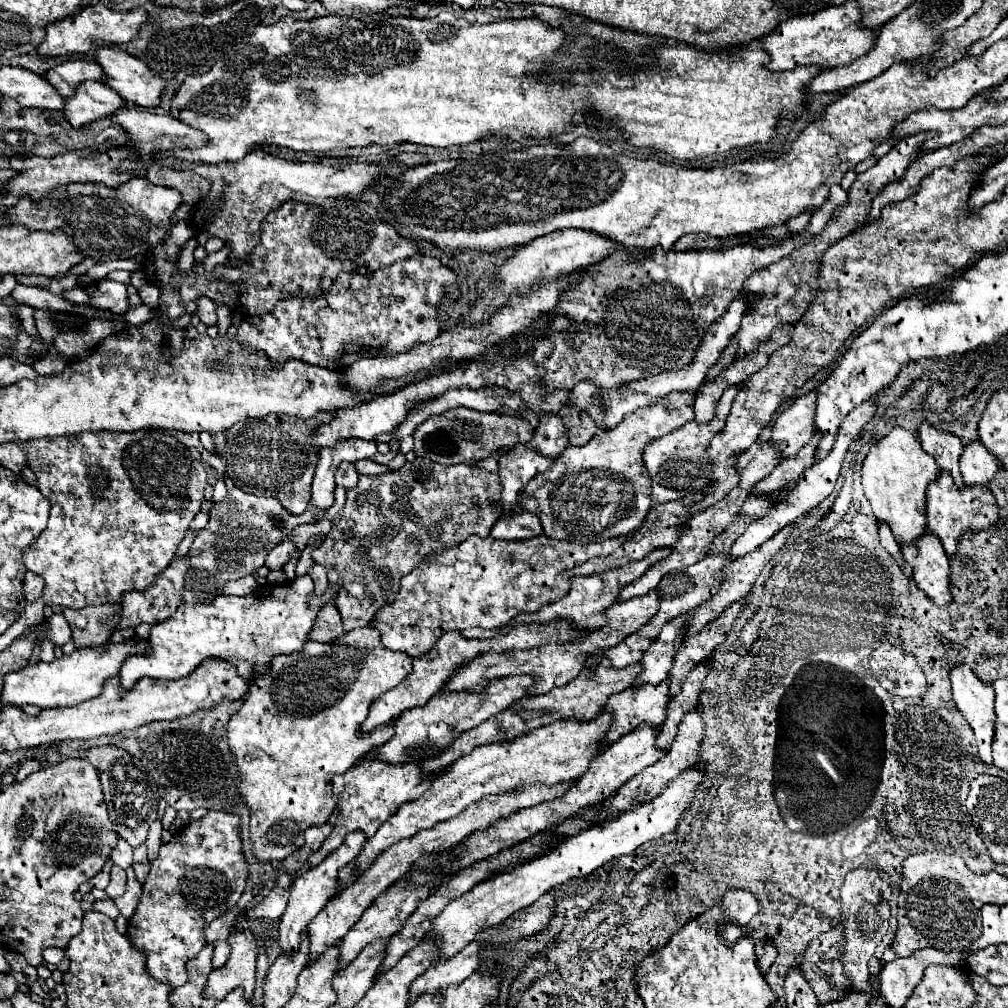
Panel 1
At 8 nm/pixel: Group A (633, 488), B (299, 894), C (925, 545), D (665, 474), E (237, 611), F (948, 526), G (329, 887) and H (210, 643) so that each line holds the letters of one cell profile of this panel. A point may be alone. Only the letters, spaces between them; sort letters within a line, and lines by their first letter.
A
B G
C
D
E H
F

